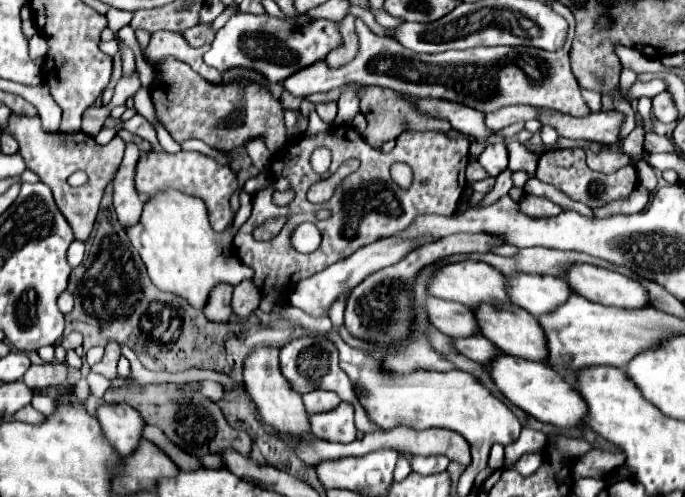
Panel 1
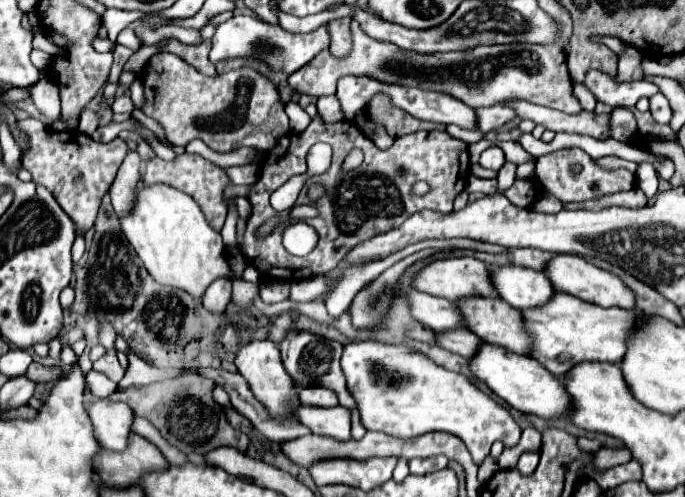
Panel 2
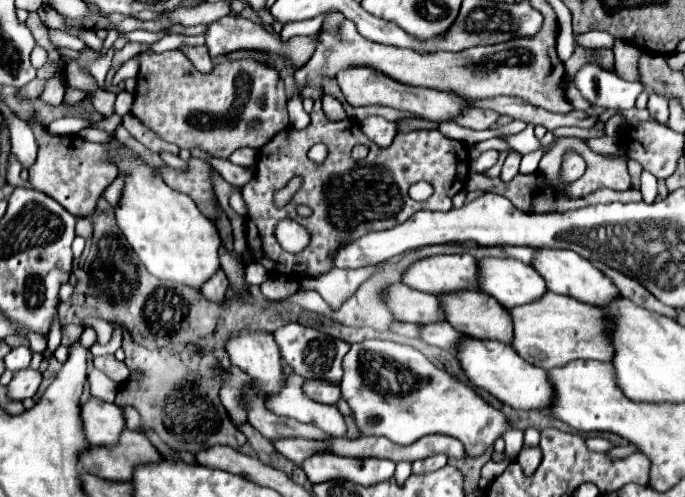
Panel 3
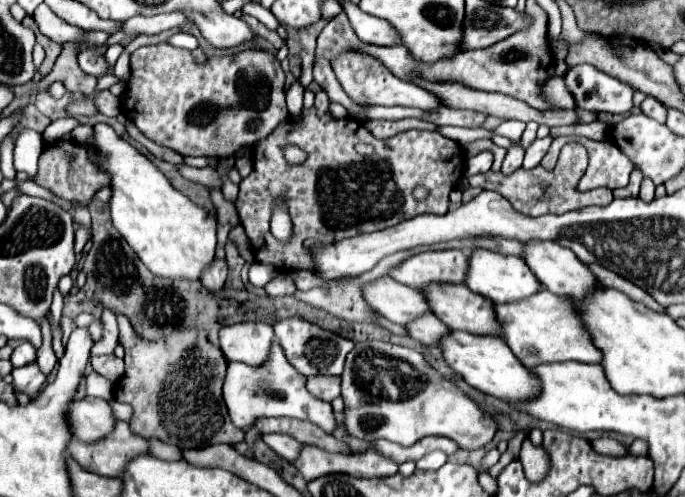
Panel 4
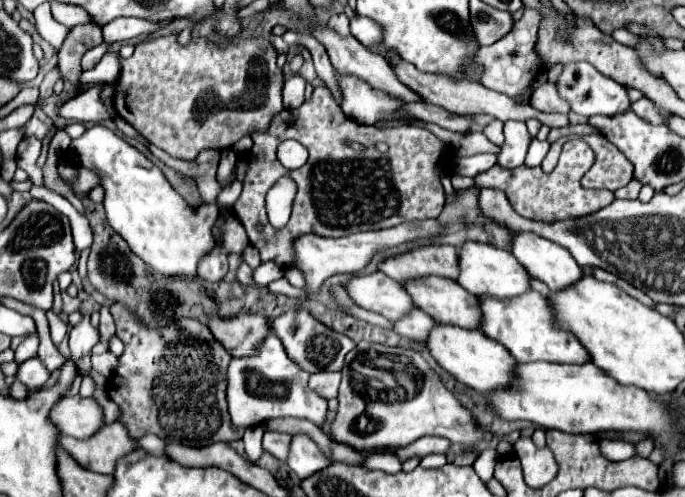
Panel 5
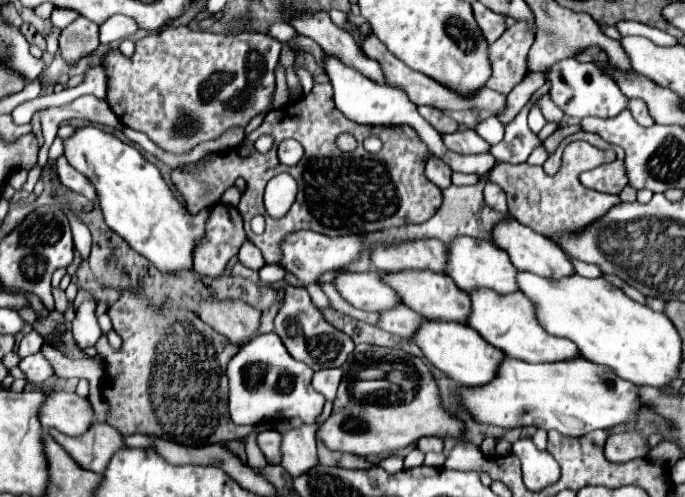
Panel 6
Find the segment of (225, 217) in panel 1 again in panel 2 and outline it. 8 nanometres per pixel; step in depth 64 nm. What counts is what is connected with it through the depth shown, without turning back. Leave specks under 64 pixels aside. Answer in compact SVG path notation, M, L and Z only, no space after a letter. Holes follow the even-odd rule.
M188 152L182 154L182 156L178 156L174 162L166 162L166 160L160 160L160 158L152 158L152 160L146 162L146 166L144 166L142 182L144 182L144 184L162 182L162 184L168 184L168 186L172 186L172 188L180 188L184 194L192 196L192 198L198 202L198 206L202 208L208 224L210 224L216 232L222 230L224 218L226 218L226 204L224 204L222 192L224 192L224 188L230 184L230 180L228 180L226 172L224 172L220 166L204 160L202 156L188 154Z

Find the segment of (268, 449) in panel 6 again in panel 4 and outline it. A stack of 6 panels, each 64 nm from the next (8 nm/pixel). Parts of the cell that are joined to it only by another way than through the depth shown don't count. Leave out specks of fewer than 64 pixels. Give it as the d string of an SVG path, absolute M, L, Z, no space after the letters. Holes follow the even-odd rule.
M264 434L262 440L272 448L280 458L292 462L296 460L296 448L300 448L300 442L288 434Z

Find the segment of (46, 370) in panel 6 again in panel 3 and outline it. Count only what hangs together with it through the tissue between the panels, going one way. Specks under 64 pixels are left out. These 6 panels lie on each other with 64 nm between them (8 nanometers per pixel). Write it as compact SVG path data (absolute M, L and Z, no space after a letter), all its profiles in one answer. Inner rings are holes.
M32 368L18 370L18 372L14 372L12 382L8 384L8 394L10 394L10 398L16 398L16 400L32 398L36 394L40 382L42 382L40 370L32 370Z

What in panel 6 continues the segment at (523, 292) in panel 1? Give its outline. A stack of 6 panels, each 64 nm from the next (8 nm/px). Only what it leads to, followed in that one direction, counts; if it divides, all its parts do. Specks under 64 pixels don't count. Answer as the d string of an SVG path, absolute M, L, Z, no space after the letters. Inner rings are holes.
M458 236L448 244L448 260L444 274L454 280L454 284L460 290L468 288L492 288L496 292L516 292L516 268L508 260L508 254L500 248L496 248L492 242L482 238L470 238L470 236Z

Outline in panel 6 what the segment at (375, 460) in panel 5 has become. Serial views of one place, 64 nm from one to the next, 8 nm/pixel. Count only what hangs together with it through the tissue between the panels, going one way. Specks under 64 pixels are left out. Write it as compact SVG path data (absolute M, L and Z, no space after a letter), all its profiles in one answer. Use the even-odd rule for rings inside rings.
M388 456L388 458L384 458L384 460L380 462L380 466L382 466L386 472L394 474L394 472L400 472L400 470L404 468L404 460L402 460L400 456Z

